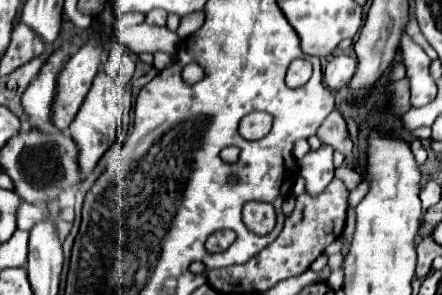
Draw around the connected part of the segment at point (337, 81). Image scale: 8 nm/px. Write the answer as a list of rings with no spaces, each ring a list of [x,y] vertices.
[[[338,53],[332,55],[330,61],[326,63],[324,81],[332,91],[338,91],[350,83],[354,71],[356,71],[356,57],[348,53]]]

